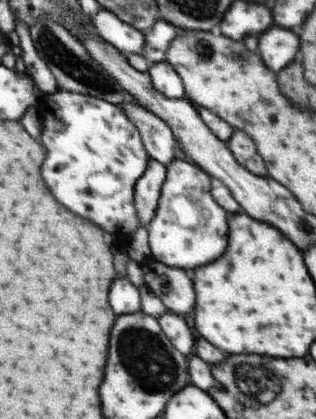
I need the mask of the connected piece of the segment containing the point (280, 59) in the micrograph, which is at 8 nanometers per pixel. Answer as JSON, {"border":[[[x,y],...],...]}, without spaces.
{"border":[[[271,27],[265,30],[265,33],[259,37],[260,55],[265,55],[267,67],[277,73],[279,69],[283,70],[293,61],[293,57],[299,51],[299,37],[281,27]]]}

